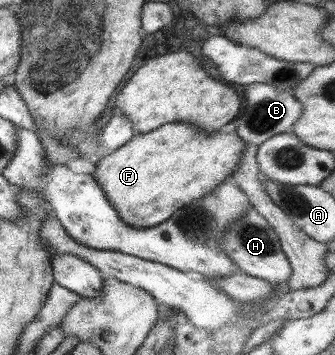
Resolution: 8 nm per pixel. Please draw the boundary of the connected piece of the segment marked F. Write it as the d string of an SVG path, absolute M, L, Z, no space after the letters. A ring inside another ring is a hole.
M186 122L165 123L143 134L134 133L128 143L101 157L90 175L125 224L152 227L227 181L246 148L235 131L205 132Z

